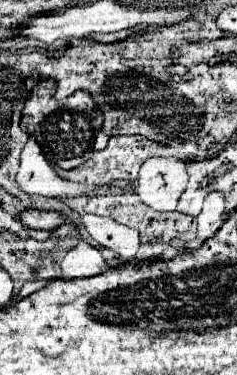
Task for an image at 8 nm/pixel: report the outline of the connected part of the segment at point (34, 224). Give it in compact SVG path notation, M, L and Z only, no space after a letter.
M25 211L21 213L21 223L27 225L29 229L39 229L39 231L55 231L59 225L63 225L63 215L61 213L51 213L51 211Z

